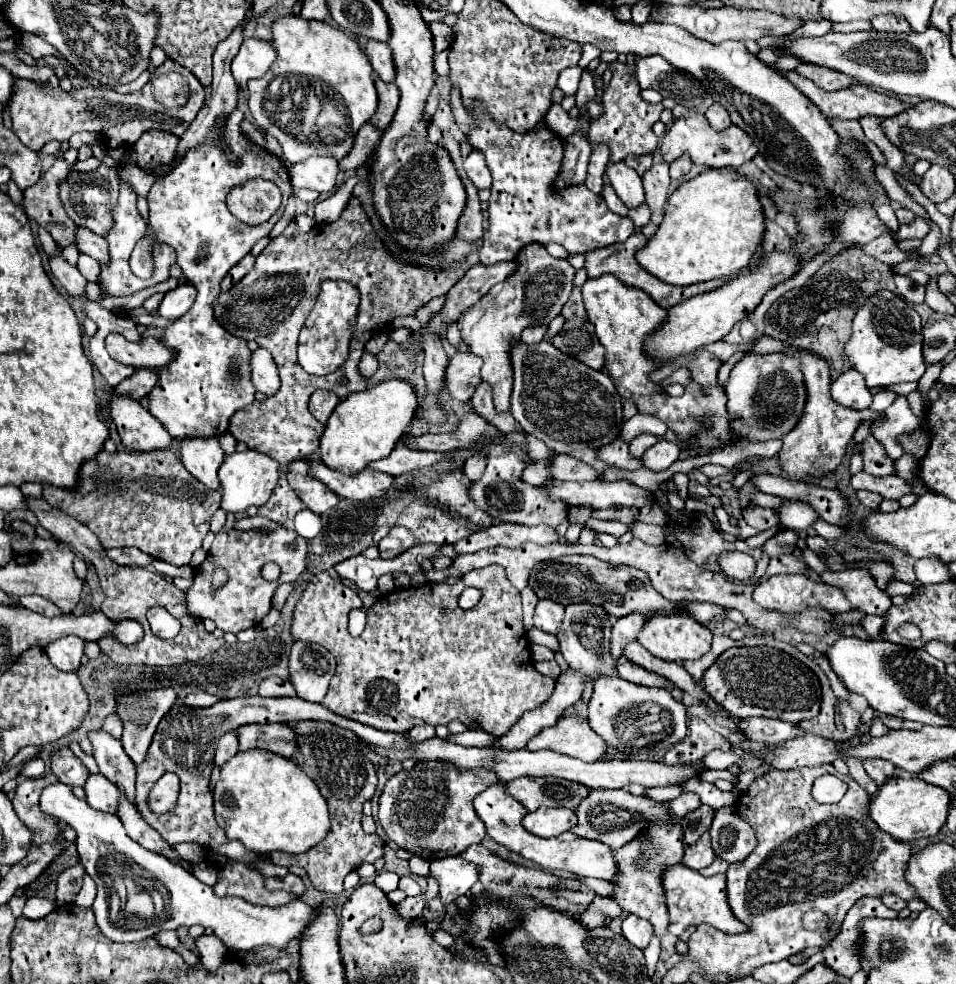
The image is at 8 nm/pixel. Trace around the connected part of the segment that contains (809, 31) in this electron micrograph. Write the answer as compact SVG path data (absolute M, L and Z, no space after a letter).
M823 19L821 21L807 21L801 27L801 31L793 33L791 37L801 37L801 35L827 35L831 31L831 27L833 27L831 21L823 21Z

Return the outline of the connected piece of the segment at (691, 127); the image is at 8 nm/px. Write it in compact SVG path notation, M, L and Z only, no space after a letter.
M689 113L687 117L681 117L671 125L667 135L663 137L661 153L667 163L675 161L681 153L689 153L695 165L707 165L707 167L715 167L715 169L731 165L737 169L739 165L743 165L745 161L751 161L757 155L757 147L747 137L747 133L743 133L739 127L731 125L729 129L723 129L723 131L711 131L711 127L707 127L707 121L703 119L703 115Z

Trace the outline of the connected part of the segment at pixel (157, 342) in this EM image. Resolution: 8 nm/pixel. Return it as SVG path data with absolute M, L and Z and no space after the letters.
M109 333L105 345L109 355L125 365L165 367L165 363L171 363L175 359L175 351L157 337L145 337L141 343L131 343L119 333Z

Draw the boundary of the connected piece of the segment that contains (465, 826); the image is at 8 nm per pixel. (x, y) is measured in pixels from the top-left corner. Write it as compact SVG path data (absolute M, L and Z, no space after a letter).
M417 763L413 769L399 771L385 783L385 789L379 797L379 823L385 829L389 841L393 841L397 847L413 855L419 855L427 861L459 855L469 845L481 843L481 839L487 833L483 821L479 819L473 807L473 799L495 781L497 779L493 771L459 771L457 767L451 767L449 763Z

